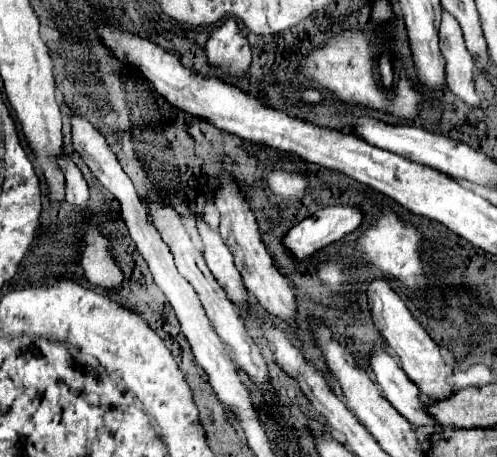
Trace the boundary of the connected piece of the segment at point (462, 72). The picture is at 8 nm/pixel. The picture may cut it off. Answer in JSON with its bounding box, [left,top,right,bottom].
[439,12,481,108]

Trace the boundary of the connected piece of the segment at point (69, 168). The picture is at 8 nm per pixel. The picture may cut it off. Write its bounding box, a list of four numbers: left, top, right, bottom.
[59,158,89,208]

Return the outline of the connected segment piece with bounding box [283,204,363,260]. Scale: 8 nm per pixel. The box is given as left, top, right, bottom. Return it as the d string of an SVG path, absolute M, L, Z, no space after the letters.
M327 206L293 226L283 238L283 244L297 260L303 260L315 250L341 240L359 228L361 222L363 212L357 206Z

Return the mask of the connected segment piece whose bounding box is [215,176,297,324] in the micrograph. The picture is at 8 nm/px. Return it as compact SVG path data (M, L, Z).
M221 178L217 180L219 192L215 196L215 204L221 212L221 238L227 244L229 252L235 258L235 266L243 276L243 284L247 286L247 290L257 298L257 302L273 316L279 316L281 320L285 320L287 324L295 322L295 294L289 288L289 282L277 272L277 268L273 266L273 260L265 248L265 244L261 242L261 236L257 232L257 222L253 212L249 210L249 204L243 200L243 196L239 194L233 178Z

